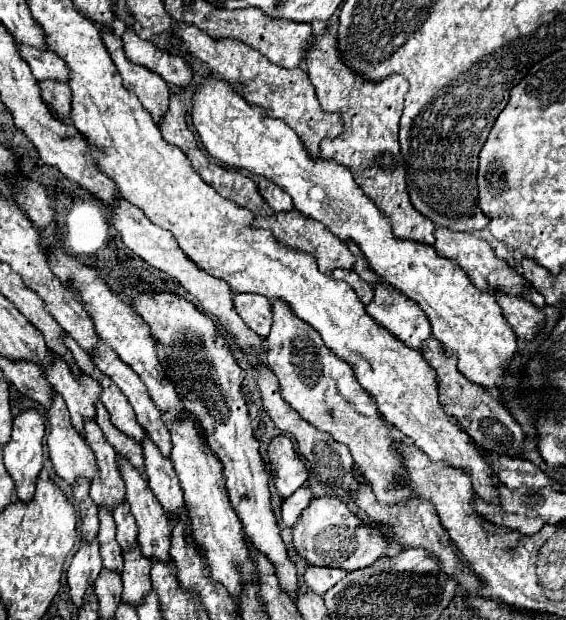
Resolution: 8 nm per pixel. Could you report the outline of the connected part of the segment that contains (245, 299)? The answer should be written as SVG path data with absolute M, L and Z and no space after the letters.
M233 294L235 310L243 322L261 338L269 334L271 328L271 302L259 294Z

